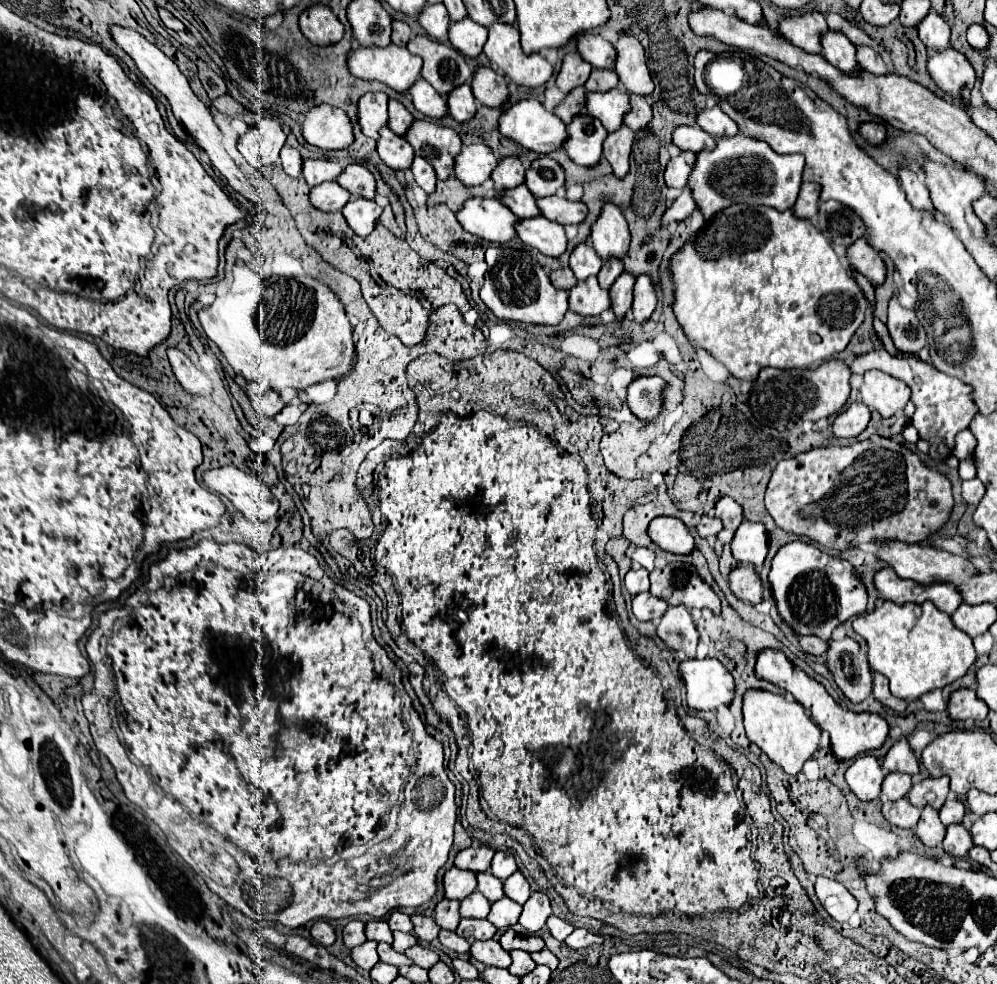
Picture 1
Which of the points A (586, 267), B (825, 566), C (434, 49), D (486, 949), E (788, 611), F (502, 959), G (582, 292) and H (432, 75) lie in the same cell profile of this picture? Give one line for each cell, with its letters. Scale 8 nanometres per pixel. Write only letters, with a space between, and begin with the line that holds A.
A
B E
C H
D F
G

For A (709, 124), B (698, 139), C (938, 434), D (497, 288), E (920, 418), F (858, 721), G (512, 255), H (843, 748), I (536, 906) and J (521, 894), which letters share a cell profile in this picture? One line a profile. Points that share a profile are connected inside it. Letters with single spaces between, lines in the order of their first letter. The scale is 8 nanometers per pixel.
A
B
C E
D G
F H
I
J

